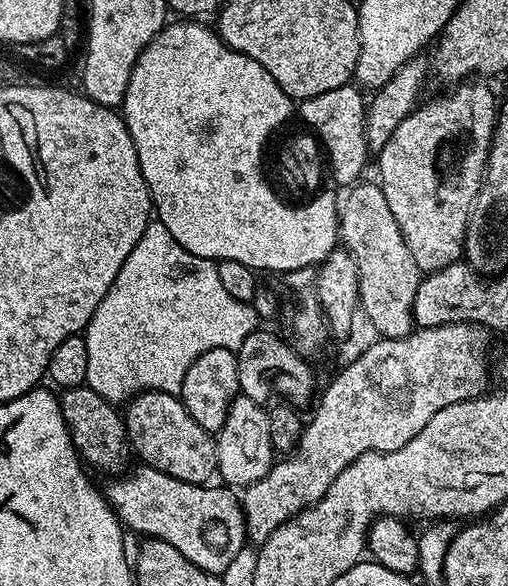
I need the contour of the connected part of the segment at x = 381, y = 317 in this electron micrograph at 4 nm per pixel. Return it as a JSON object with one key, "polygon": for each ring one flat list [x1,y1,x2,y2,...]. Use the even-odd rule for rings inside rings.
{"polygon":[[359,182,340,204,340,240,351,258,355,260,358,271,358,303,361,311,366,311,368,319,374,323,379,337,399,340,415,331,414,299,420,273,412,250,404,242,404,234,388,207,377,183]]}

